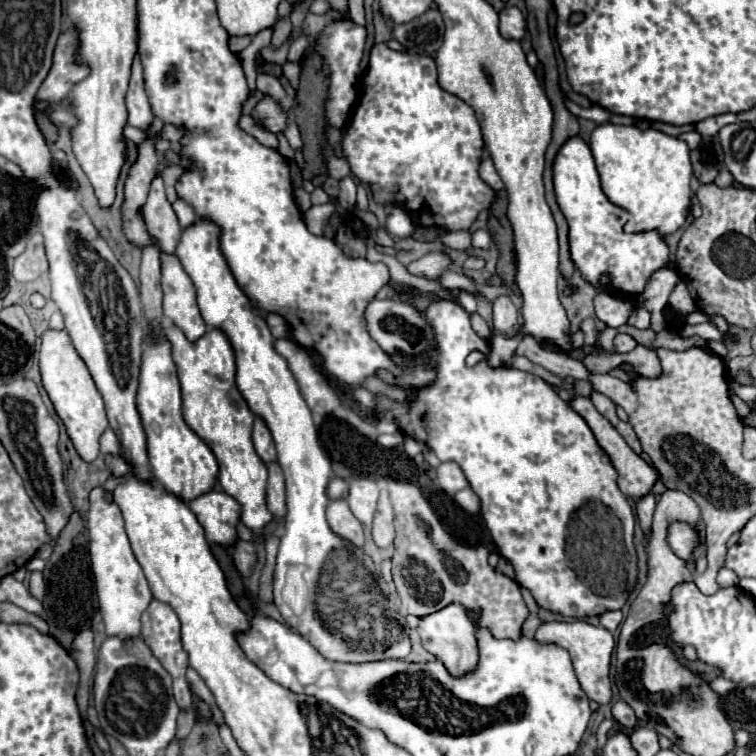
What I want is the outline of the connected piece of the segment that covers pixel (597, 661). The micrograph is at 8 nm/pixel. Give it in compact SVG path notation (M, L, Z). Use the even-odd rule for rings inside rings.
M573 620L569 624L567 622L543 622L535 632L535 640L553 642L553 644L565 648L573 660L577 680L581 684L581 690L587 694L587 698L595 700L597 704L611 702L609 662L611 662L611 652L613 652L615 640L613 640L609 630L605 630L603 626L593 626L585 620Z

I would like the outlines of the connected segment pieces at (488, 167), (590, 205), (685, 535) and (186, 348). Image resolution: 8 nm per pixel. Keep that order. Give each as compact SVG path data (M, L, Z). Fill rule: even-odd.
M487 158L487 160L481 162L481 166L479 166L479 176L481 176L481 180L483 180L487 186L491 186L493 190L501 190L501 188L503 188L503 182L501 182L501 178L499 178L499 174L497 174L491 158Z
M581 136L569 138L569 142L565 142L565 146L561 146L561 150L557 152L553 160L553 186L559 208L569 224L569 244L573 262L597 290L601 290L601 274L609 274L613 290L621 290L625 294L639 294L643 292L647 278L655 270L667 266L669 248L657 232L623 232L627 214L619 206L611 204L603 194L591 148Z
M671 522L669 530L667 530L667 544L673 550L673 554L677 554L677 558L685 560L687 568L695 574L695 558L693 552L699 544L699 534L693 526L689 526L687 522Z
M167 326L165 336L173 344L173 360L177 366L183 396L183 418L215 454L219 464L217 482L225 494L241 504L241 522L253 532L255 542L263 542L265 526L273 518L265 502L267 466L257 456L251 442L255 414L251 414L243 394L235 384L233 348L227 336L217 328L203 334L197 342L189 342L177 326Z

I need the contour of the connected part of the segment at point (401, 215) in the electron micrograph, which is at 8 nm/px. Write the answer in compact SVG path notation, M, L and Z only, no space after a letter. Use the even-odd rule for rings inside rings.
M393 206L391 212L385 218L385 228L393 236L409 236L409 232L415 230L415 224L413 224L411 216L407 214L407 210L403 210L399 206Z

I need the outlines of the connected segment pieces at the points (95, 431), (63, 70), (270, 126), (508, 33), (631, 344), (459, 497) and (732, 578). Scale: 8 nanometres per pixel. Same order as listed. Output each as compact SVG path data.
M47 330L43 334L43 344L39 352L39 370L41 370L41 380L43 388L47 390L53 408L61 422L65 424L65 430L77 450L77 454L85 462L93 462L99 456L99 436L103 430L109 426L105 408L103 408L103 398L85 366L77 350L71 346L71 340L67 332L55 332Z
M69 28L65 34L59 36L57 48L53 54L53 66L43 80L39 92L37 92L37 102L59 102L65 100L73 88L73 84L81 82L87 74L87 66L73 64L73 54L77 52L77 30Z
M265 96L259 104L257 104L257 112L255 112L255 118L267 128L267 130L271 130L271 132L281 132L281 130L285 130L285 120L287 120L287 116L285 116L285 112L279 108L279 104L273 100L273 98L269 98L269 96Z
M507 6L499 12L499 32L503 38L521 40L525 34L525 18L519 8Z
M617 334L613 340L613 352L619 352L619 354L625 354L625 352L633 350L635 346L637 346L637 342L629 334Z
M465 488L463 492L455 494L455 502L469 514L477 514L479 512L479 498L471 488Z
M721 568L719 574L717 574L717 584L719 584L721 588L737 586L737 584L739 584L739 578L737 578L737 574L733 574L733 570L729 570L729 568Z

